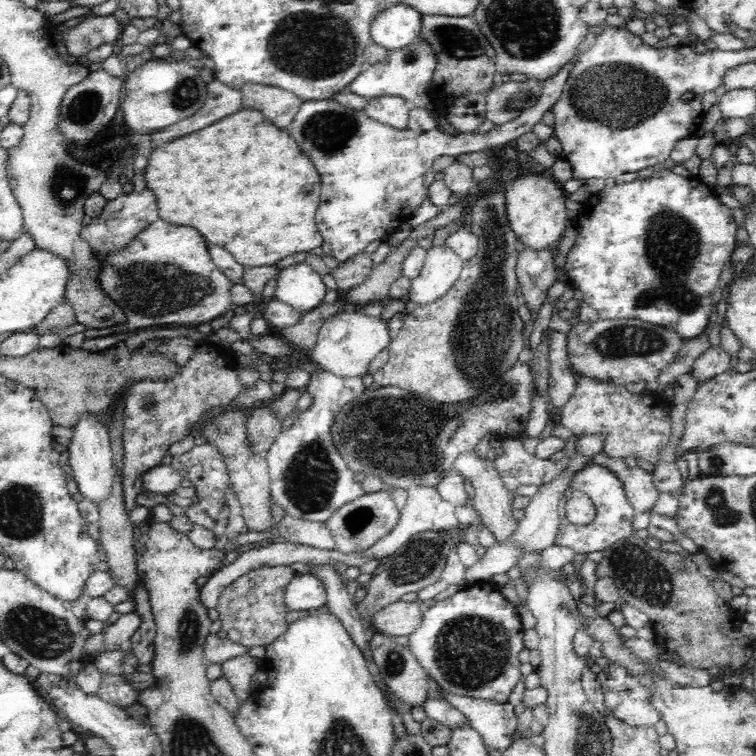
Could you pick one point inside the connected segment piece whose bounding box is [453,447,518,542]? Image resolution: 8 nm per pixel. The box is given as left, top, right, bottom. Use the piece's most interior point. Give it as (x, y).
(492, 501)

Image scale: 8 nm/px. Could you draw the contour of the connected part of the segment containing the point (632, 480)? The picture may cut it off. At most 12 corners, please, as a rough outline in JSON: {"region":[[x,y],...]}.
{"region":[[630,462],[622,475],[635,512],[658,500],[652,473]]}

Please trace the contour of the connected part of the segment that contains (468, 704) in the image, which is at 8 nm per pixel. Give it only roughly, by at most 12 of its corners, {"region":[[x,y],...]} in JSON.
{"region":[[459,696],[467,716],[485,745],[504,753],[518,738],[512,704]]}

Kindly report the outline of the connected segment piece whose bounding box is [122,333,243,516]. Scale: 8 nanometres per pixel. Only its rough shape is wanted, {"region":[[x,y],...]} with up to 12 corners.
{"region":[[152,338],[136,353],[176,366],[127,386],[122,486],[144,474],[243,391],[220,341]]}

